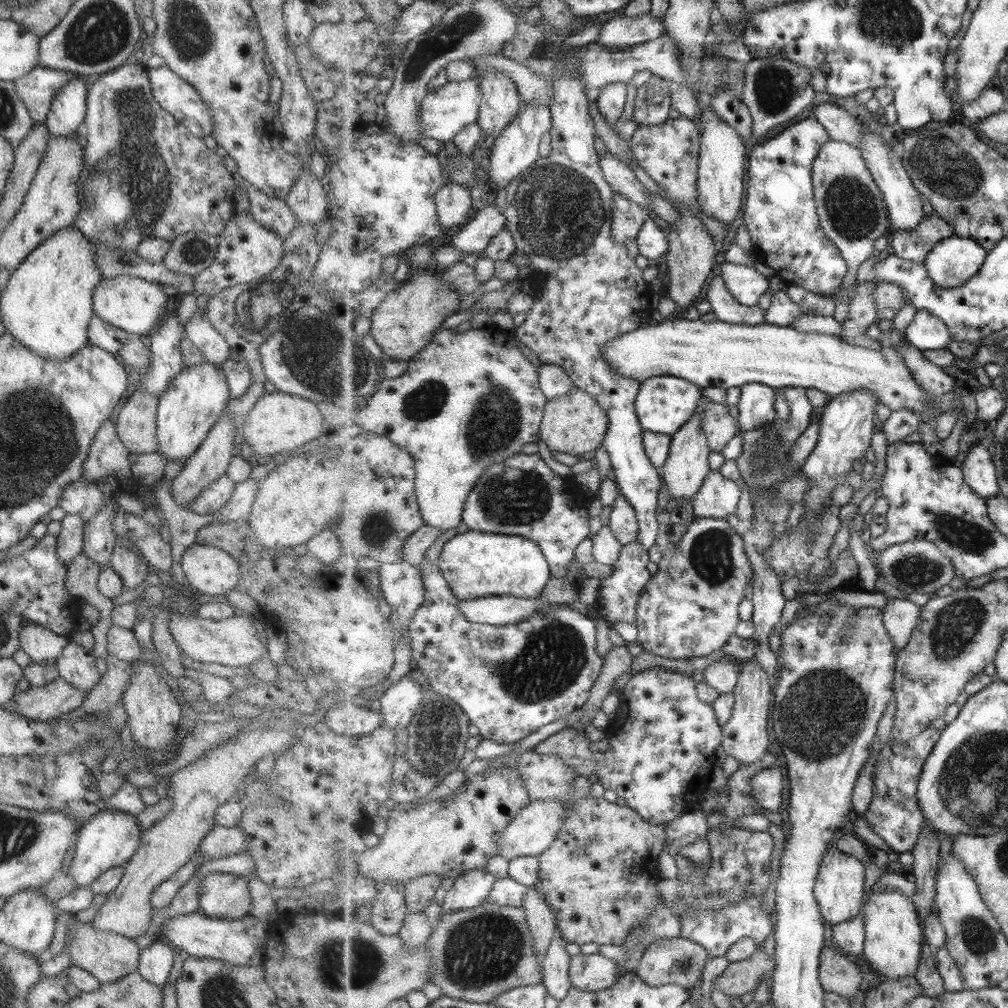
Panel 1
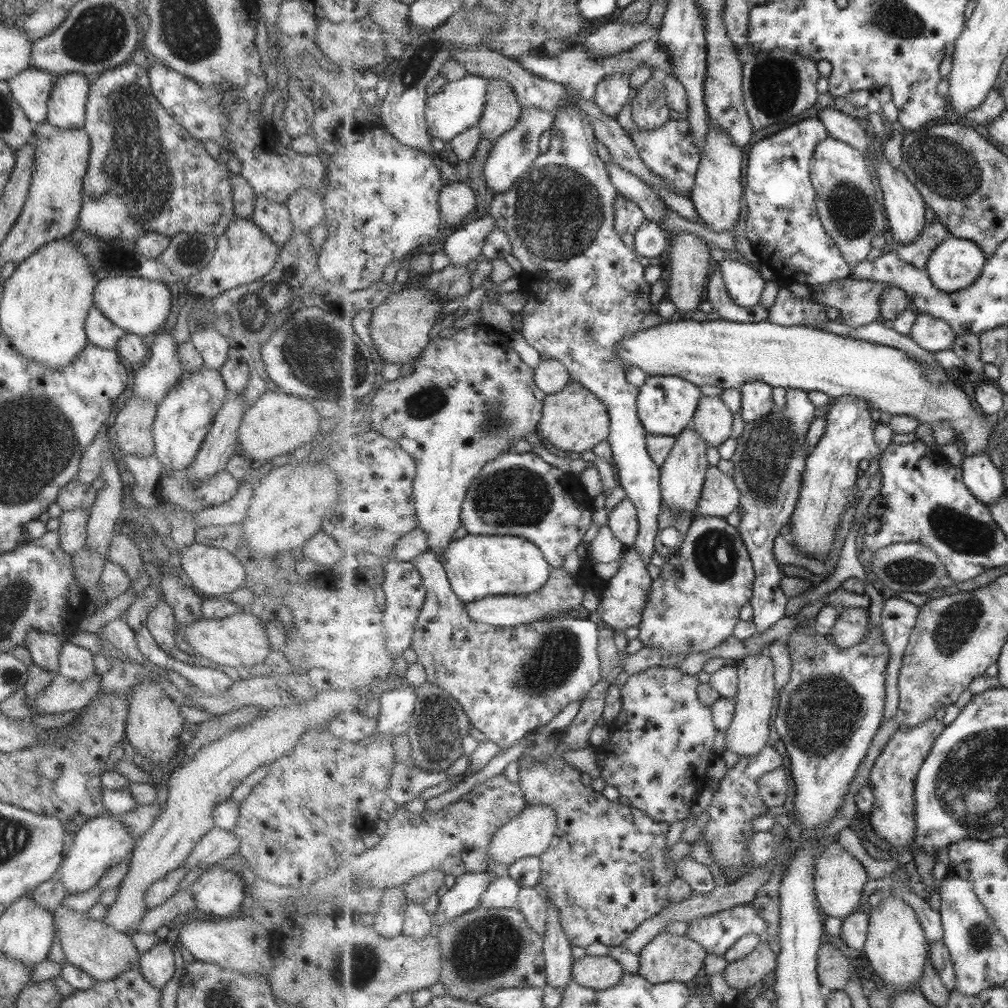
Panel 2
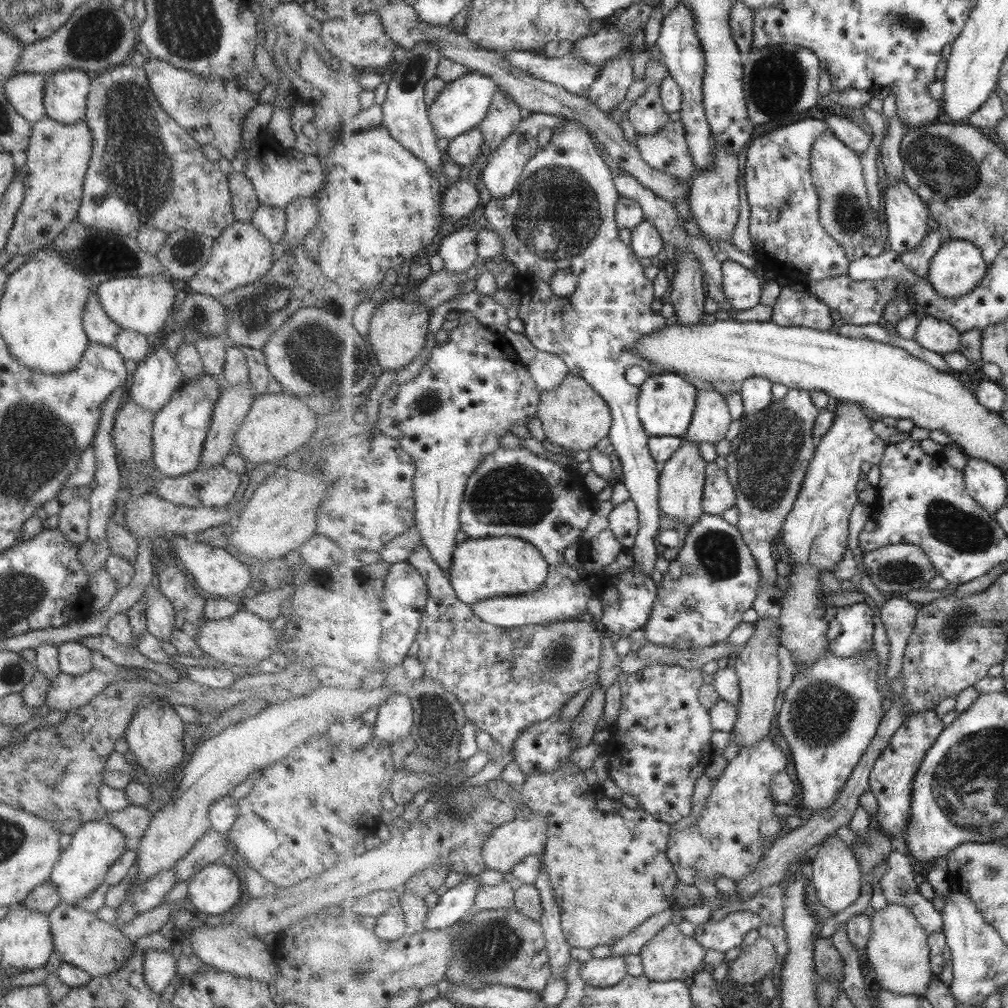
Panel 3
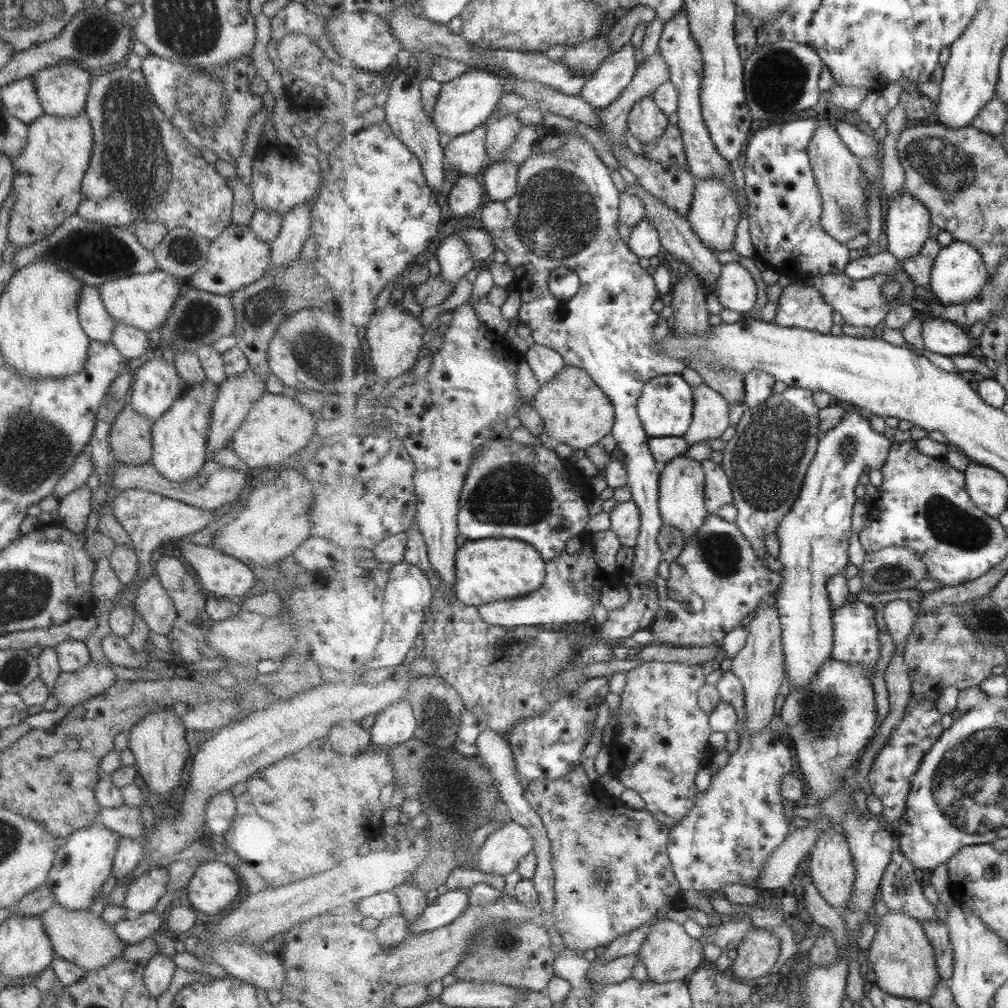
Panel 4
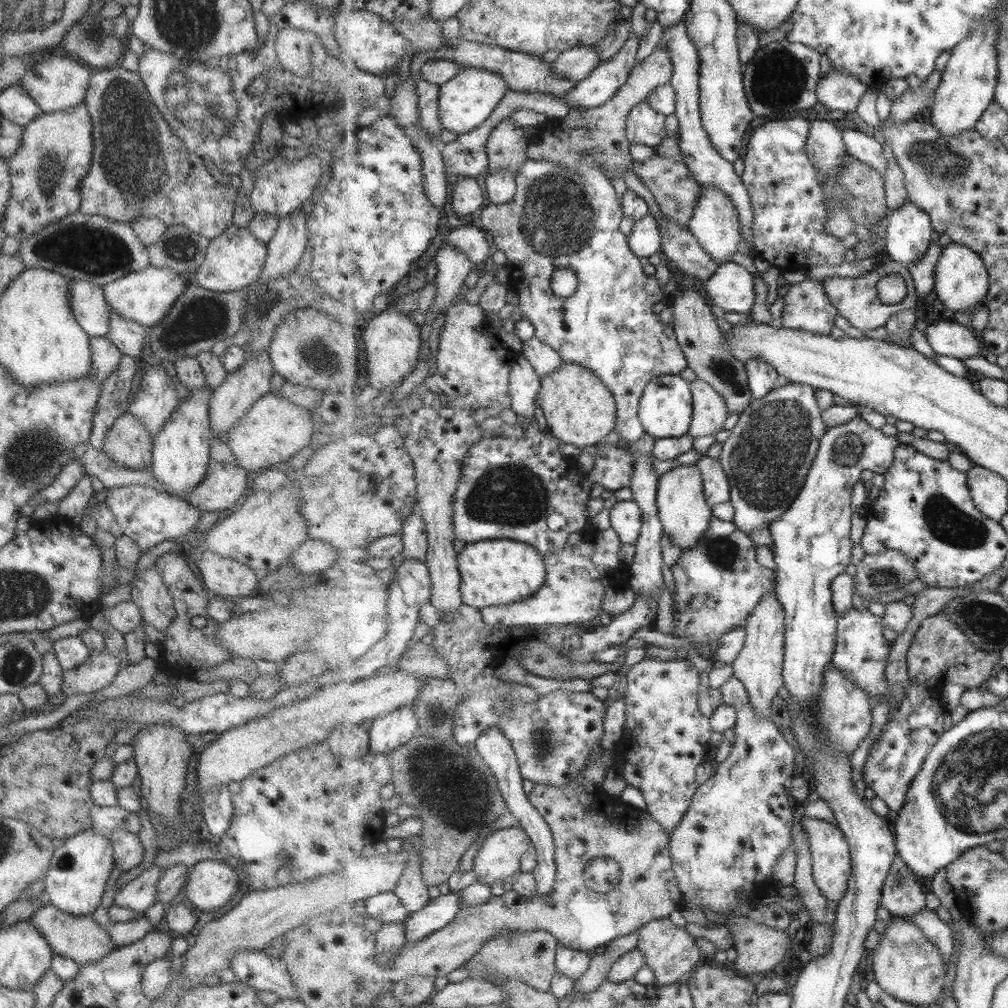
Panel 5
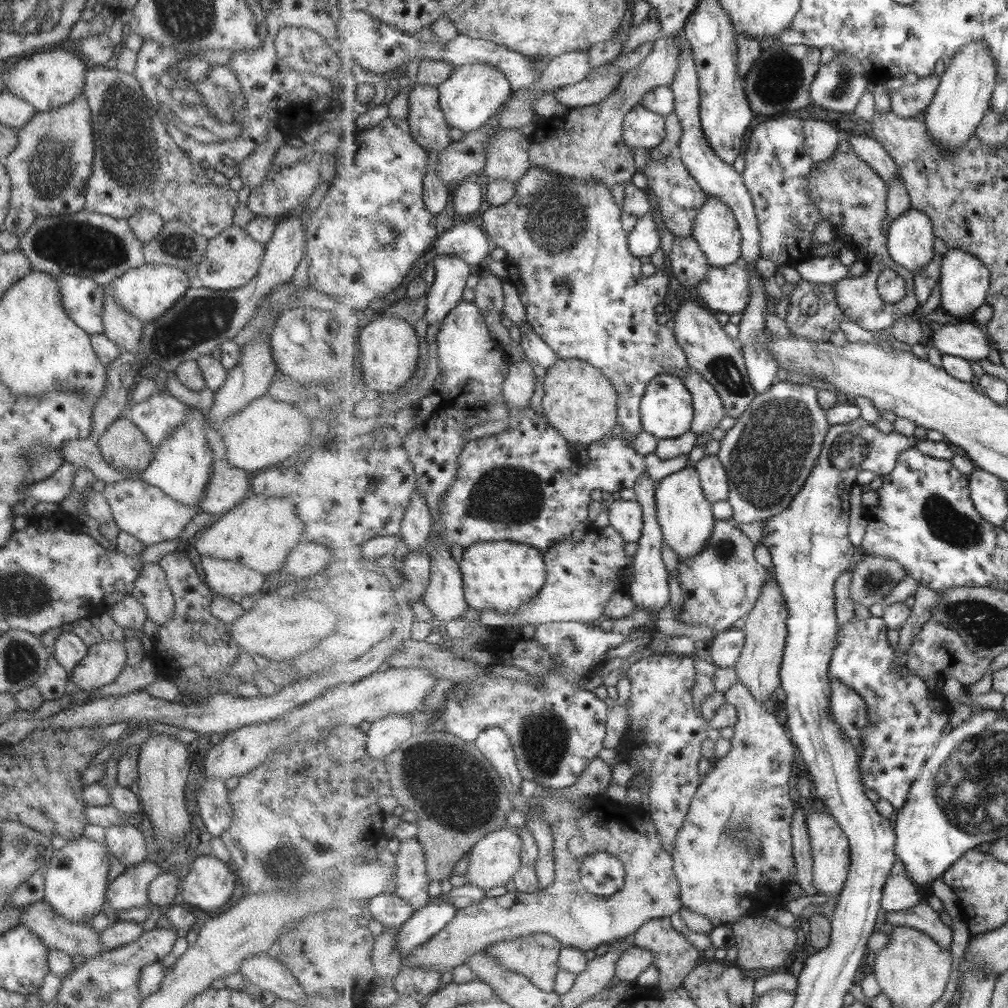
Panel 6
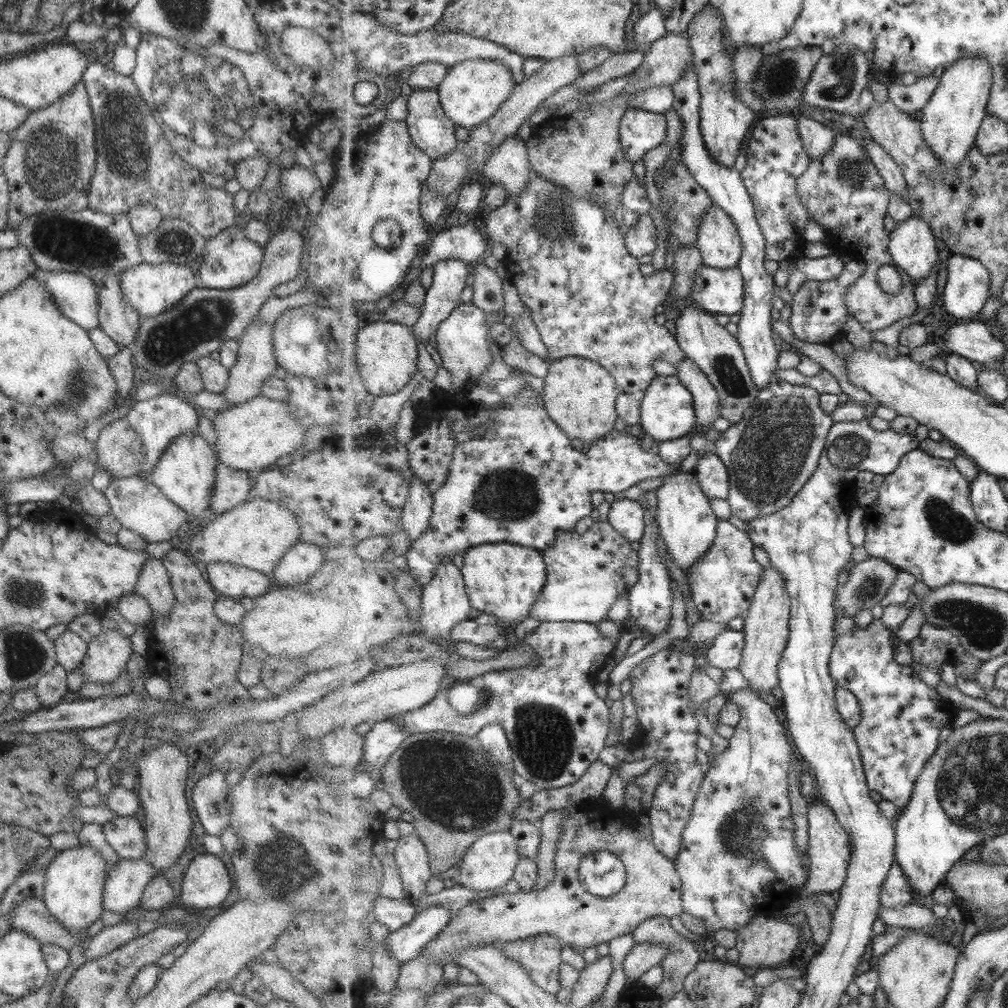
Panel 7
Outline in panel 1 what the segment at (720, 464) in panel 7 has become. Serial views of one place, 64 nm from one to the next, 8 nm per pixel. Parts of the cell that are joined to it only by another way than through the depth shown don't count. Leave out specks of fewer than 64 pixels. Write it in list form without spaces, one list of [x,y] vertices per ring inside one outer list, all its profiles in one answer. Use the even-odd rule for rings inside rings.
[[[712,470],[699,492],[692,498],[695,517],[728,520],[737,514],[739,498],[741,498],[739,484]]]

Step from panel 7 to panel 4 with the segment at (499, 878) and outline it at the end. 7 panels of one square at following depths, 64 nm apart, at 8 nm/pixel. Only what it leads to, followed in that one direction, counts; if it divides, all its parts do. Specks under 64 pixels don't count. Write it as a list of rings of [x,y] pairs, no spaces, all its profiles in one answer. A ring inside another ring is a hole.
[[[509,820],[499,830],[488,835],[482,844],[478,855],[480,860],[479,870],[483,873],[495,875],[511,874],[518,869],[520,862],[534,850],[535,846],[536,838],[532,835],[530,828]]]

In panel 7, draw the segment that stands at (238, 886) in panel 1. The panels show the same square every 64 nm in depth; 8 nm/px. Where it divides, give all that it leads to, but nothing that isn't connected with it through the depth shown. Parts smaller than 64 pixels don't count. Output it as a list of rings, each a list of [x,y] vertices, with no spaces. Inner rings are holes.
[[[211,853],[196,854],[182,875],[178,902],[187,909],[219,906],[231,888],[225,864]]]

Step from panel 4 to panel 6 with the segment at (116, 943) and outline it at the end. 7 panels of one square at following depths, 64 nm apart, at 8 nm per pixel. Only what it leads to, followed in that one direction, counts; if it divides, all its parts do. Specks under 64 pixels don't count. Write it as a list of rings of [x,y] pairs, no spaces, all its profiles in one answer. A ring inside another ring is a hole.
[[[45,900],[23,906],[18,924],[26,926],[40,941],[43,941],[47,948],[62,950],[69,956],[82,956],[87,959],[98,955],[102,950],[100,934],[95,932],[95,929],[89,923],[74,923],[60,917]]]

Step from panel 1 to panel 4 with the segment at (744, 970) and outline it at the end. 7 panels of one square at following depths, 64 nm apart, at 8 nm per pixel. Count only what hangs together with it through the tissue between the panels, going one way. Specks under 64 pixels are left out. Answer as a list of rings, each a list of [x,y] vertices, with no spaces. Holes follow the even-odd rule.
[[[752,928],[742,945],[736,949],[737,957],[730,966],[735,979],[753,983],[755,978],[770,974],[771,968],[779,962],[779,939],[765,929]]]

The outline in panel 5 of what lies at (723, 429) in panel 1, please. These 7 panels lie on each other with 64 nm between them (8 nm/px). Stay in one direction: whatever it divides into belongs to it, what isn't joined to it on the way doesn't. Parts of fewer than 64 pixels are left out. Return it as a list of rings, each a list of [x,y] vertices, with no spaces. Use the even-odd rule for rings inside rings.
[[[700,378],[692,381],[691,386],[694,394],[694,417],[690,435],[692,438],[701,438],[719,434],[726,428],[731,413],[726,398]]]

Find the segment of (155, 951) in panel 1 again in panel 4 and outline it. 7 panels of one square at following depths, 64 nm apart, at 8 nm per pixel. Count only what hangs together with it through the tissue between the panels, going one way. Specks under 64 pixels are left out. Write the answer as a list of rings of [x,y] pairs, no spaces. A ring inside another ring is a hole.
[[[153,953],[142,969],[142,981],[147,994],[157,998],[164,993],[171,982],[175,968],[172,957],[163,953]]]

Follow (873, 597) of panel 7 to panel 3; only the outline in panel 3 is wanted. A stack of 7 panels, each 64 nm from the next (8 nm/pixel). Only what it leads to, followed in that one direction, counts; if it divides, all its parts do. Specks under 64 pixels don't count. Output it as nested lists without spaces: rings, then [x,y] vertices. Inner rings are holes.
[[[893,544],[883,546],[864,554],[863,565],[872,584],[884,595],[893,593],[908,593],[911,590],[927,590],[929,583],[938,578],[940,572],[929,560],[925,550],[915,544]]]

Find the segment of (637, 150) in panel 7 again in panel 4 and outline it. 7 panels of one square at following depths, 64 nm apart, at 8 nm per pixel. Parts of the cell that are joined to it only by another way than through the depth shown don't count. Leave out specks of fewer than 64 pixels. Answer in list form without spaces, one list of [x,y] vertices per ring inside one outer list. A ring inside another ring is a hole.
[[[654,94],[639,100],[628,119],[631,134],[642,144],[659,138],[669,126],[669,116],[657,106]]]

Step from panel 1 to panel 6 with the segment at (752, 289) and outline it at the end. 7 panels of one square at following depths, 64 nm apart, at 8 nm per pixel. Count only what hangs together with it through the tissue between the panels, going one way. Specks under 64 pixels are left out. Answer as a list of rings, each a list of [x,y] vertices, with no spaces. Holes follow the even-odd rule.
[[[737,263],[712,267],[696,290],[697,298],[711,310],[742,314],[751,302],[750,274]]]

